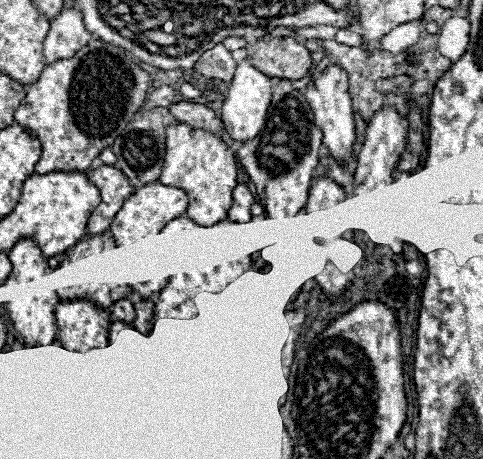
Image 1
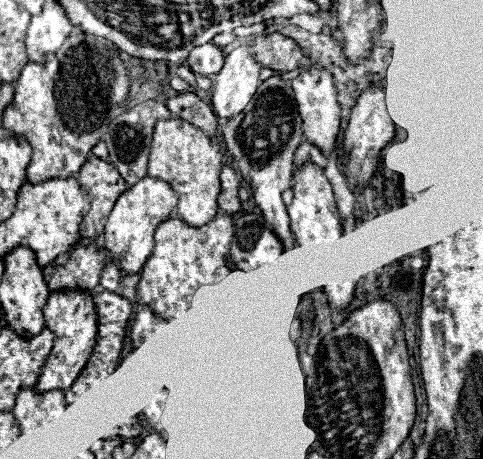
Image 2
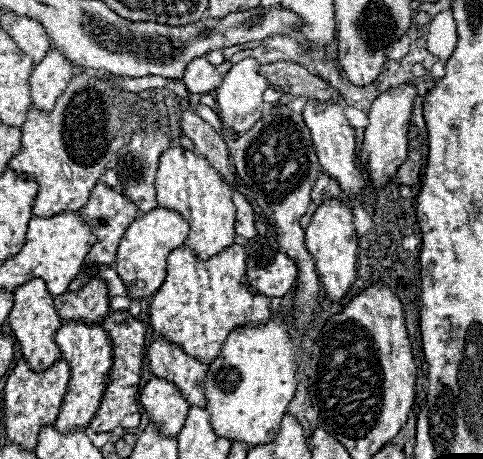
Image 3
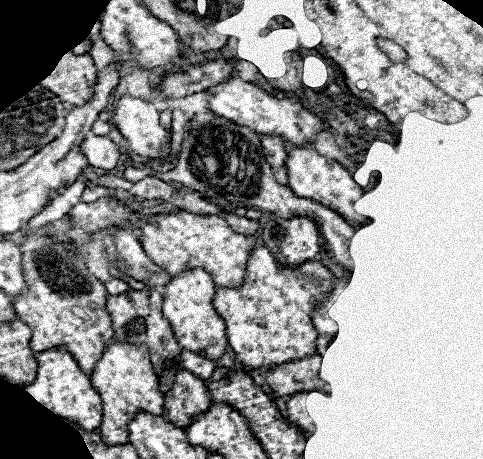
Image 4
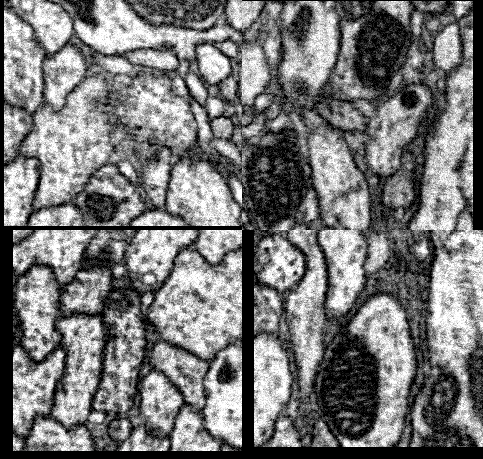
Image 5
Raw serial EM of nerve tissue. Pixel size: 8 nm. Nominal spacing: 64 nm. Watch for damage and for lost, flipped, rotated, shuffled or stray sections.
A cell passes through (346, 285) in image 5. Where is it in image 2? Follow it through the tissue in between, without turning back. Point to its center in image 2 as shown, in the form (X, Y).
(316, 223)

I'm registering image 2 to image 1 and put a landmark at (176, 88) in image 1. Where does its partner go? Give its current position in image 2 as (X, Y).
(166, 79)

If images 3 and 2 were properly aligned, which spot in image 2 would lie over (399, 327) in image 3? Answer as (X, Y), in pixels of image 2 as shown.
(398, 350)

